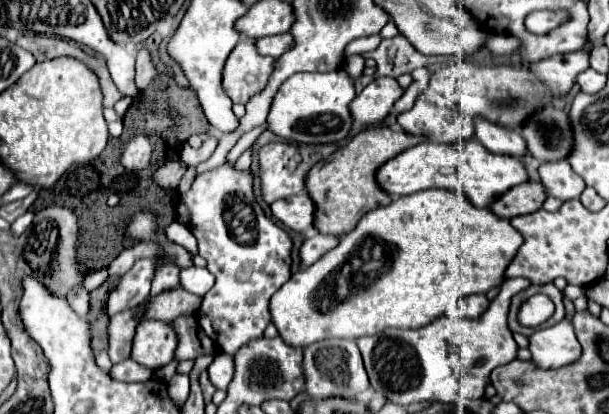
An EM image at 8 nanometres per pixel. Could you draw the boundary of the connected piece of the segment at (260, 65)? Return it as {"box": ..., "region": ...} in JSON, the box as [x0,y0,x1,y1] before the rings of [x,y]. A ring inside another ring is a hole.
{"box":[221,37,277,103],"region":[[[251,37],[241,39],[223,67],[221,85],[233,103],[245,103],[249,97],[261,93],[269,81],[269,73],[273,73],[277,59],[261,57],[255,43],[257,39]]]}

